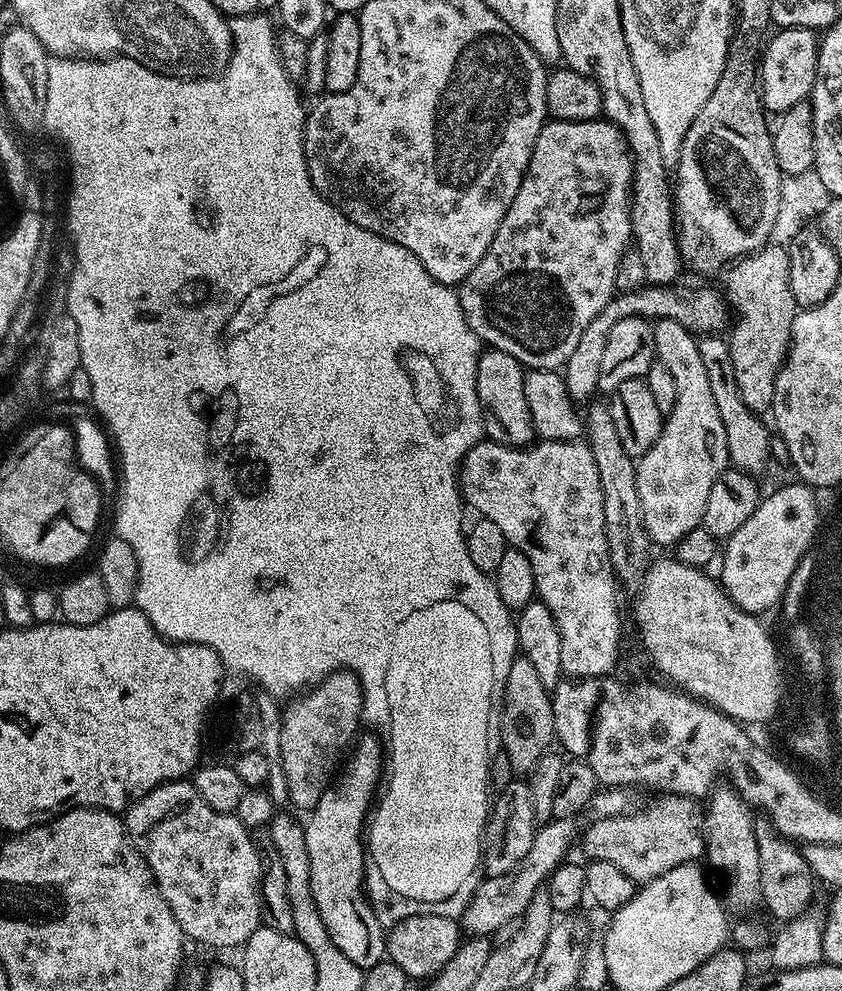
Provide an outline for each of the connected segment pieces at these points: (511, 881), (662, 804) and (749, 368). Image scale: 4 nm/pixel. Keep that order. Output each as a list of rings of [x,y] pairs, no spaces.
[[[553,818],[541,823],[534,834],[534,842],[530,842],[530,850],[526,850],[526,858],[510,870],[510,874],[498,874],[481,879],[476,885],[476,892],[470,898],[462,915],[462,928],[472,936],[491,937],[499,928],[509,927],[523,917],[526,906],[530,904],[536,893],[545,887],[546,881],[559,864],[565,861],[564,854],[568,843],[578,836],[577,821],[573,818]]]
[[[671,794],[657,795],[657,800],[649,808],[633,811],[631,814],[611,816],[601,820],[593,819],[588,829],[581,831],[578,845],[584,851],[585,861],[597,860],[610,862],[622,870],[631,880],[647,882],[674,870],[674,866],[682,866],[699,861],[705,855],[704,851],[704,813],[701,805],[691,796],[673,796]]]
[[[769,242],[764,247],[759,248],[756,252],[751,252],[749,256],[741,256],[739,260],[735,261],[723,273],[724,285],[722,285],[722,291],[728,301],[728,307],[734,313],[734,323],[731,325],[730,339],[728,340],[728,349],[730,350],[730,358],[734,362],[734,378],[738,381],[738,394],[742,396],[742,402],[746,404],[751,412],[757,414],[764,414],[771,409],[772,399],[774,398],[774,386],[776,385],[776,376],[780,373],[780,366],[784,362],[784,357],[788,355],[788,343],[792,341],[792,323],[797,314],[796,303],[794,302],[794,294],[790,290],[790,258],[788,257],[788,249],[782,243],[776,244],[777,242]]]

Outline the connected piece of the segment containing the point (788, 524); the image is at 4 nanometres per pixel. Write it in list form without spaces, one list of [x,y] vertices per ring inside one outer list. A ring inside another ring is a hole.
[[[803,482],[795,483],[784,484],[769,496],[767,493],[754,514],[750,514],[750,518],[746,518],[723,545],[718,560],[718,580],[728,593],[728,599],[744,612],[761,614],[781,603],[791,576],[817,537],[817,493]]]

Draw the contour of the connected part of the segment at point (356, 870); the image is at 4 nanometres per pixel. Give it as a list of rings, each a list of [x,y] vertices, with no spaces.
[[[361,735],[355,741],[342,767],[335,773],[332,783],[324,791],[322,798],[318,798],[318,806],[314,806],[311,812],[307,813],[304,824],[306,855],[310,858],[310,890],[314,894],[318,914],[322,916],[322,922],[334,946],[338,946],[338,950],[342,950],[342,954],[346,954],[350,962],[354,962],[359,968],[365,970],[374,966],[379,960],[385,959],[386,956],[386,932],[369,904],[369,897],[366,895],[366,880],[364,884],[366,825],[373,811],[382,777],[386,772],[386,748],[379,736],[368,735],[364,737]]]

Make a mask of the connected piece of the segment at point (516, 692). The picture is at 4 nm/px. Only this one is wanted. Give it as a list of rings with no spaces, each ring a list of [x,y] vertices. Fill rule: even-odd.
[[[524,657],[515,658],[507,674],[496,732],[500,734],[501,753],[509,759],[513,773],[516,774],[531,773],[538,758],[547,755],[551,749],[550,744],[554,742],[553,708],[549,689],[542,686],[542,680],[534,666]]]

